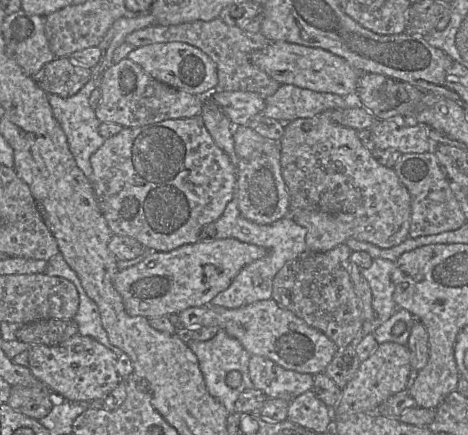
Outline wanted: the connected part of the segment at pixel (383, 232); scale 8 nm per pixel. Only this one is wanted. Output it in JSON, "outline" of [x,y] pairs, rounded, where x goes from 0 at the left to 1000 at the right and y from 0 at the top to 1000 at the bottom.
{"outline":[[[692,255],[669,271],[635,274],[624,280],[609,283],[609,306],[598,322],[600,349],[600,386],[603,405],[609,416],[618,453],[620,453],[620,487],[622,480],[656,480],[673,483],[703,492],[750,492],[763,501],[763,520],[759,522],[752,549],[793,559],[810,570],[831,572],[855,563],[874,545],[878,515],[878,451],[868,430],[855,418],[842,389],[825,386],[812,379],[799,363],[795,352],[769,324],[765,301],[759,297],[731,290],[716,283],[705,271],[707,255]]]}

